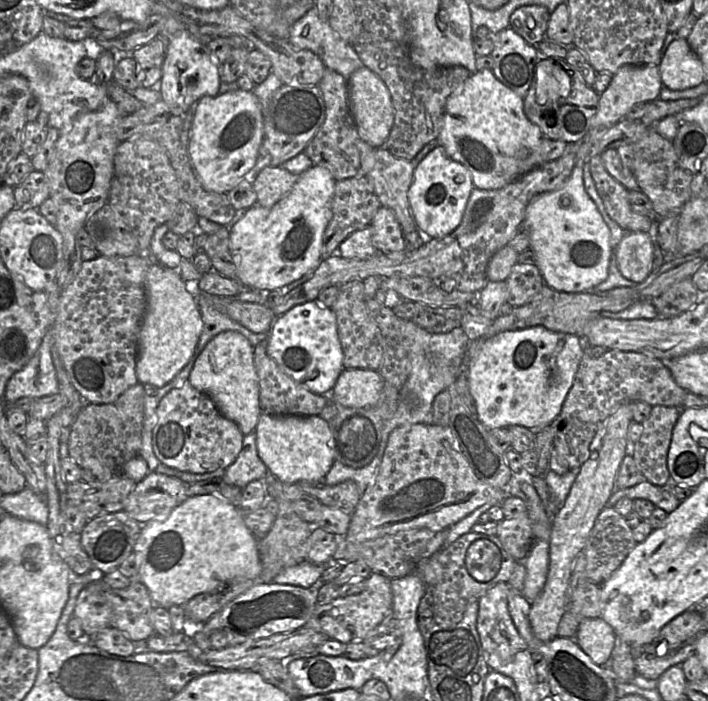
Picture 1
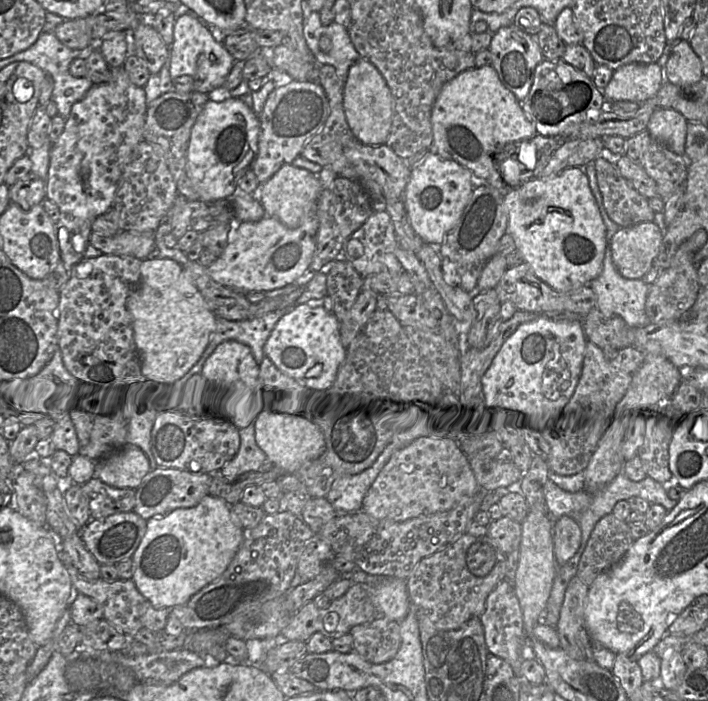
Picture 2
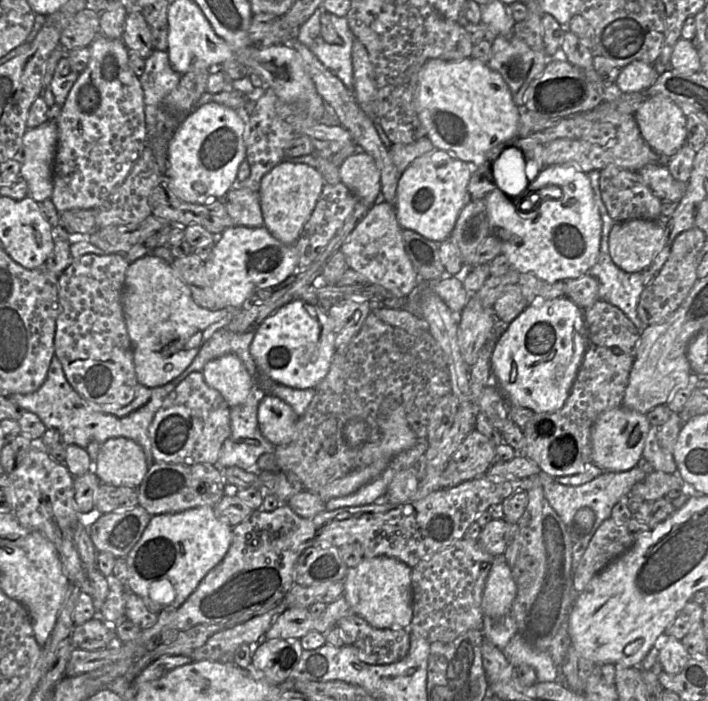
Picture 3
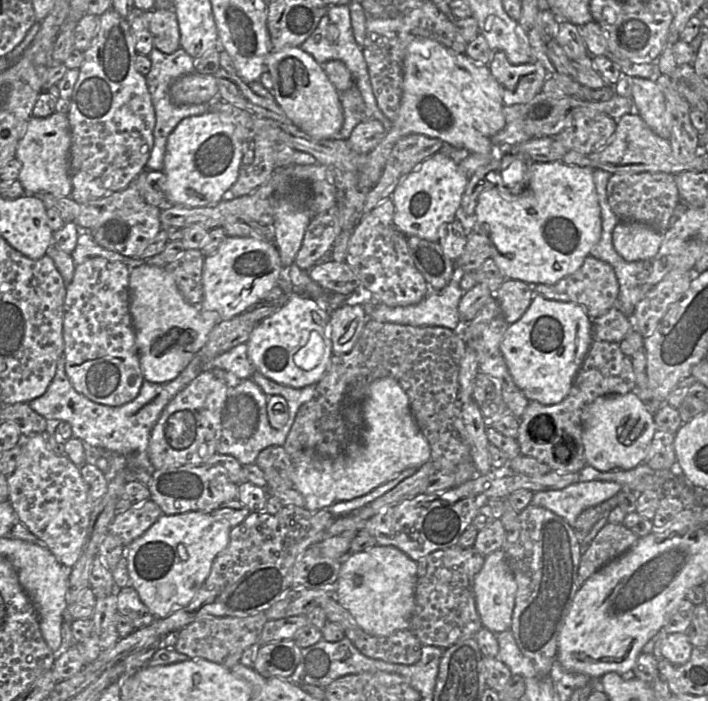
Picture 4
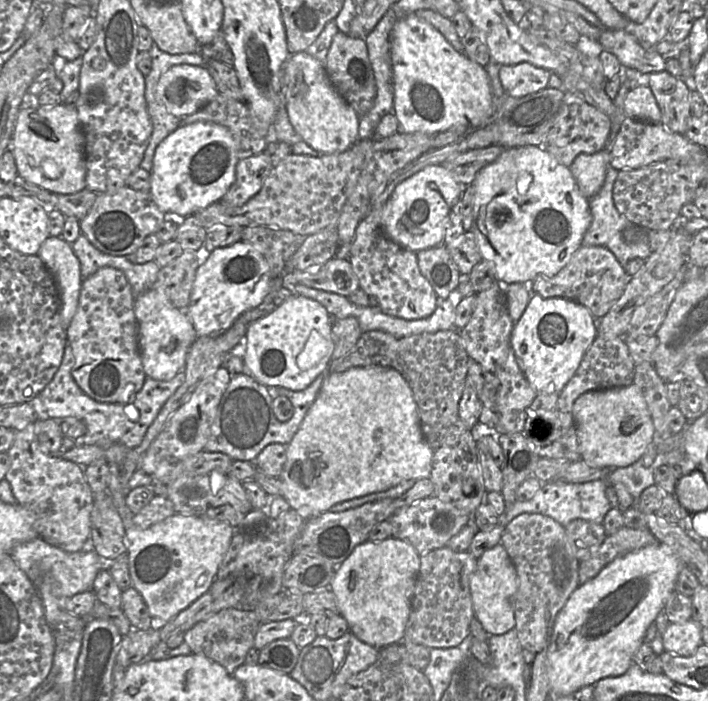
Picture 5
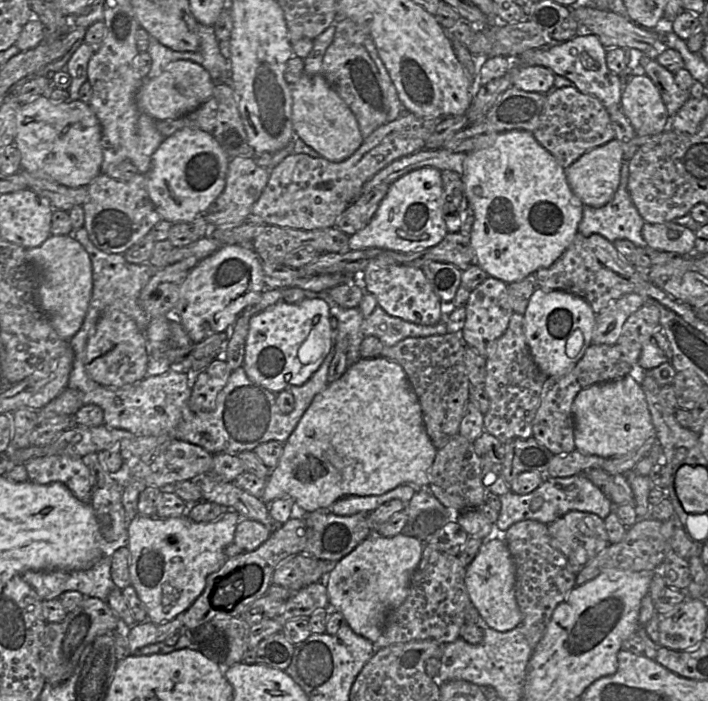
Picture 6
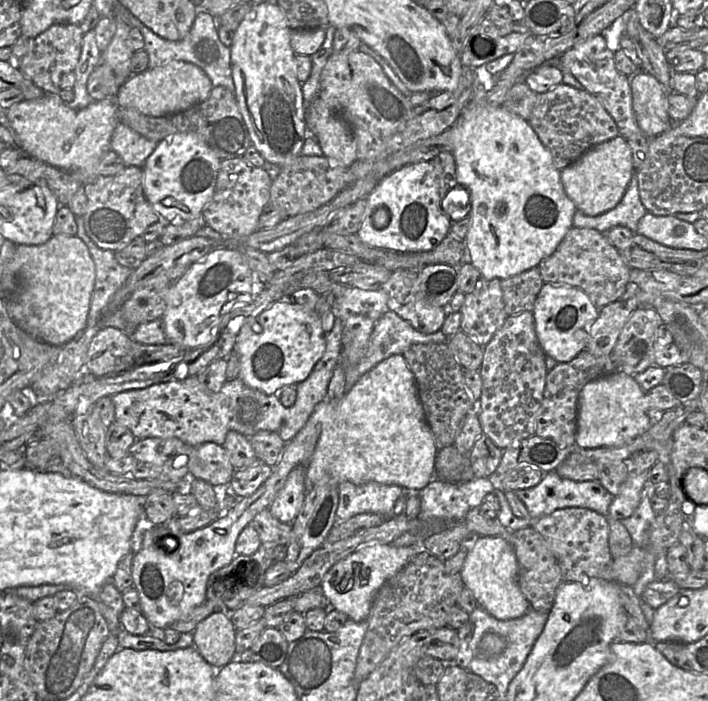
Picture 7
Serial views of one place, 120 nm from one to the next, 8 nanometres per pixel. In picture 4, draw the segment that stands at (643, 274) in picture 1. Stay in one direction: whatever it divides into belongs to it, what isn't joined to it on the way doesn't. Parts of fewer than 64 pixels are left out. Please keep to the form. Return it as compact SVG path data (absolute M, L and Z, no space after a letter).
M619 221L612 232L616 252L627 262L651 261L657 254L662 233L637 221Z

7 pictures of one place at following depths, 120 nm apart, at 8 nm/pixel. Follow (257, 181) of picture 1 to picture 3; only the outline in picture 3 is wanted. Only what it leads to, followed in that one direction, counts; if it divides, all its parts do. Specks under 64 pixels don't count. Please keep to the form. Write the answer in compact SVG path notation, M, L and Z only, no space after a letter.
M283 160L268 172L258 191L264 226L285 245L297 242L321 195L325 181L319 171L307 164L293 164Z

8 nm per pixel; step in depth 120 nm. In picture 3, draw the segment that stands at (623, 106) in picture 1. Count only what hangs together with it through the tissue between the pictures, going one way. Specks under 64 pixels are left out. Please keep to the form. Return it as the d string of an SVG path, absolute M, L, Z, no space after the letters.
M633 61L620 69L615 84L622 93L646 91L654 84L658 75L656 65Z

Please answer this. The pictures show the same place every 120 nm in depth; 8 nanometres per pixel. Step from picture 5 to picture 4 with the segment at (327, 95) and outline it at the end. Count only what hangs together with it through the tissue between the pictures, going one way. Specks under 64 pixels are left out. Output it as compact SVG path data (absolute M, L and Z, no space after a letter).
M300 47L270 52L265 66L273 82L273 98L293 125L313 138L338 139L337 134L344 123L340 93L328 79L323 66Z

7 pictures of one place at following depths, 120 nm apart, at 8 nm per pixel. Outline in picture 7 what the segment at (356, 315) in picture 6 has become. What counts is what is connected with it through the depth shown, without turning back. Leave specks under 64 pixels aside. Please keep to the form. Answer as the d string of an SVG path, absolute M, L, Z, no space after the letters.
M388 310L375 323L366 353L355 365L345 364L347 393L360 377L382 360L403 354L413 344L444 343L448 337L441 331L425 334L416 330L394 311Z

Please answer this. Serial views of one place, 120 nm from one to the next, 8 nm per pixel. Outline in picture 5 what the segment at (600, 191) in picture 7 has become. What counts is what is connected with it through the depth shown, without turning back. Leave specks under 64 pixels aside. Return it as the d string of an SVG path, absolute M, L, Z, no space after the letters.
M608 149L592 154L579 154L569 167L580 192L587 199L596 195L601 189L610 161Z

